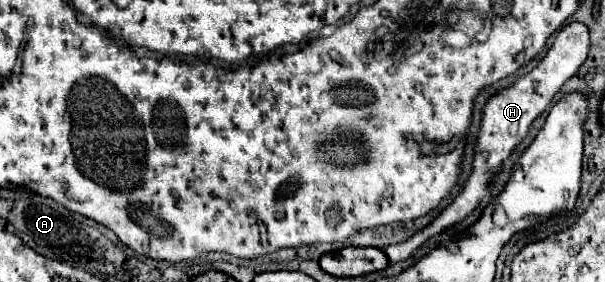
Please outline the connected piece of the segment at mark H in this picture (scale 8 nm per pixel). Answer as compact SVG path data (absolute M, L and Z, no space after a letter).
M571 22L567 24L555 38L553 46L549 48L549 52L545 54L545 58L525 76L521 76L519 80L515 80L511 86L503 88L501 92L497 92L495 96L491 96L481 112L481 126L479 126L479 134L475 140L475 158L473 158L473 172L467 178L467 182L463 184L461 192L453 198L453 202L441 210L441 214L423 230L419 230L417 234L413 234L409 240L405 242L397 242L397 244L389 244L383 248L383 254L387 256L389 262L399 262L399 260L407 260L417 248L421 248L427 240L439 236L445 228L465 220L475 206L479 204L481 198L487 196L487 184L493 178L493 174L499 172L501 162L511 154L511 150L521 142L521 138L527 134L529 126L533 124L533 120L551 104L553 96L559 92L559 88L571 78L575 76L575 72L579 70L579 66L587 60L589 54L589 30L585 24L581 22Z

